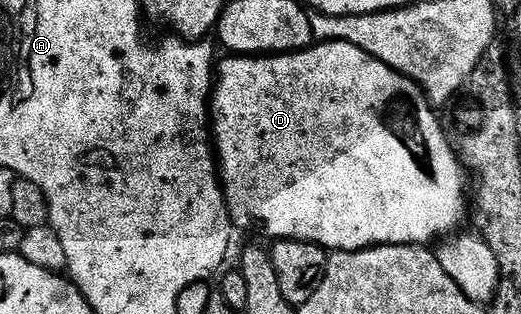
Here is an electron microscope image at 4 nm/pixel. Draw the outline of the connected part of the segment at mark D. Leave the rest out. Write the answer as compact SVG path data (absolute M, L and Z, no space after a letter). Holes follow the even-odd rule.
M323 41L323 42L321 42L321 43L315 43L315 44L313 44L313 45L311 45L311 46L310 46L310 48L308 48L308 49L302 49L302 50L301 50L301 51L300 51L300 52L299 52L299 53L275 53L275 54L273 54L273 55L230 55L230 56L227 56L227 58L228 58L228 59L227 59L227 61L226 61L226 62L224 62L224 63L223 63L223 65L222 65L222 62L221 62L221 64L219 64L219 65L218 65L218 66L217 66L217 69L216 69L216 86L215 86L215 88L214 88L214 96L213 96L213 98L212 98L212 137L213 137L213 140L214 140L214 141L215 141L215 142L216 142L216 160L217 160L217 162L218 162L218 164L219 164L219 166L220 166L220 180L221 180L221 182L222 182L222 184L223 184L223 186L224 186L224 188L225 188L225 191L226 191L226 203L227 203L227 205L229 205L229 206L230 206L230 208L231 208L231 210L234 210L234 211L237 211L237 212L238 212L238 209L239 209L239 211L240 211L240 212L242 212L242 213L247 213L247 215L248 215L248 216L250 216L250 217L255 217L255 219L256 219L256 220L258 220L258 221L259 221L259 223L260 223L260 224L262 224L262 225L263 225L263 227L264 227L264 228L266 228L266 229L267 229L267 231L268 231L268 232L270 232L270 233L271 233L271 235L272 235L272 236L271 236L271 238L274 238L274 239L285 239L285 238L288 238L288 237L294 237L294 238L295 238L295 239L297 239L297 240L298 240L298 241L314 241L314 242L315 242L315 243L317 243L317 245L320 245L320 246L322 246L322 248L323 248L323 249L325 249L325 250L327 250L327 251L345 251L345 250L347 250L347 249L368 249L368 248L370 248L370 246L372 246L372 245L403 245L403 244L413 244L413 243L430 243L430 240L432 240L432 239L433 239L433 237L434 237L434 236L436 236L436 235L437 235L437 233L438 233L438 231L442 231L442 230L444 230L444 229L445 229L445 228L446 228L446 227L447 227L447 226L448 226L448 225L449 225L449 224L450 224L450 223L451 223L451 222L452 222L452 221L453 221L453 220L456 220L456 221L458 221L458 220L460 220L460 219L461 219L461 217L462 217L462 212L464 212L464 211L465 211L465 209L466 209L466 177L467 177L467 178L468 178L468 173L467 173L467 170L466 170L466 169L465 169L465 168L464 168L464 165L463 165L463 162L462 162L462 161L461 161L461 160L460 160L460 158L459 158L459 156L458 156L458 154L457 154L457 152L456 152L456 150L455 150L455 148L454 148L454 146L453 146L453 144L452 144L452 141L451 141L451 138L450 138L450 137L449 137L449 136L448 136L448 133L447 133L447 130L446 130L446 129L445 129L445 128L444 128L444 125L443 125L443 129L444 129L444 130L442 130L442 125L441 125L441 123L440 123L440 122L438 122L438 117L437 117L437 115L436 115L436 114L434 114L434 113L433 113L433 111L432 111L432 110L430 110L430 108L432 108L432 105L431 105L431 102L430 102L430 101L429 101L429 100L427 100L427 98L426 98L426 97L425 97L425 96L422 96L422 95L419 95L419 93L420 93L420 89L419 89L419 86L418 86L418 85L417 85L417 84L415 84L415 82L413 82L413 81L411 81L411 80L410 80L410 78L408 78L408 77L406 77L406 76L405 76L405 75L404 75L404 74L403 74L403 73L398 73L398 72L396 72L396 71L395 71L395 70L394 70L394 69L393 69L393 68L392 68L392 67L388 67L388 66L387 66L387 65L385 65L385 64L384 64L384 63L380 63L380 59L376 59L376 58L375 58L375 57L373 57L373 56L372 56L372 55L368 55L368 54L367 54L367 53L365 53L365 52L364 52L364 51L360 51L360 47L356 47L356 46L355 46L355 45L353 45L353 44L352 44L352 43L344 43L344 42L343 42L343 41ZM416 95L417 95L417 96L418 96L418 98L416 98L416 99L415 99L415 101L414 101L414 105L413 105L413 103L412 103L412 102L410 102L410 97L414 97L414 96L416 96Z

